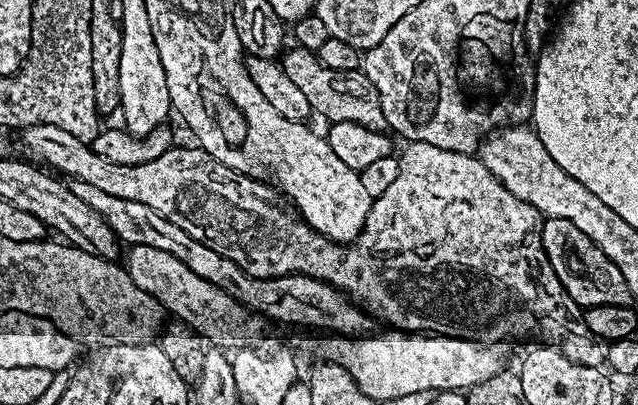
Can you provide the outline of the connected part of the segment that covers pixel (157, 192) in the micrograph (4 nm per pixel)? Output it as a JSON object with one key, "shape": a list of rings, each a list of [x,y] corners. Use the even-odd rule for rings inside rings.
{"shape":[[[37,124],[31,128],[21,129],[20,136],[22,136],[22,144],[26,147],[25,155],[29,157],[31,161],[37,162],[39,165],[45,166],[47,169],[53,170],[55,173],[61,174],[63,177],[69,178],[70,180],[79,180],[80,182],[88,182],[88,186],[96,186],[96,190],[104,190],[104,194],[116,194],[116,198],[128,198],[128,202],[144,202],[144,206],[148,206],[152,210],[156,210],[156,214],[160,214],[169,222],[172,226],[180,226],[180,230],[184,230],[184,234],[188,234],[192,238],[196,238],[196,242],[204,242],[204,246],[208,246],[212,250],[216,250],[216,254],[220,254],[224,258],[228,258],[228,262],[236,262],[236,266],[240,266],[240,270],[244,270],[250,276],[256,278],[272,278],[275,280],[277,276],[288,276],[291,274],[297,274],[300,276],[310,276],[314,280],[322,280],[325,284],[330,284],[333,288],[338,289],[339,292],[346,293],[355,304],[361,306],[375,321],[383,320],[386,326],[389,326],[394,330],[401,330],[404,332],[417,332],[419,334],[433,334],[435,336],[455,336],[461,340],[475,340],[480,344],[497,344],[499,342],[507,342],[506,340],[518,340],[521,336],[534,336],[539,332],[543,336],[547,345],[553,346],[560,349],[563,354],[566,355],[572,362],[580,362],[580,366],[592,366],[593,368],[602,368],[604,364],[604,348],[600,343],[598,337],[593,336],[585,324],[580,319],[579,309],[576,307],[574,299],[564,290],[564,286],[560,282],[560,278],[556,278],[556,270],[552,270],[552,262],[548,262],[548,254],[544,250],[542,245],[542,221],[544,219],[541,212],[536,210],[536,206],[528,206],[528,202],[520,202],[520,198],[516,198],[516,194],[512,194],[501,184],[501,182],[495,178],[490,171],[488,171],[482,164],[481,159],[477,155],[468,152],[453,152],[452,150],[440,150],[440,146],[428,146],[428,142],[410,142],[405,145],[406,149],[400,152],[398,156],[398,165],[400,166],[400,174],[396,174],[396,179],[393,180],[392,186],[388,186],[388,190],[384,190],[384,194],[373,197],[370,213],[366,219],[366,224],[362,228],[362,233],[358,235],[355,240],[350,244],[337,244],[335,240],[329,240],[324,238],[324,234],[320,234],[315,228],[311,228],[305,220],[301,218],[295,218],[289,216],[286,212],[281,212],[272,201],[266,200],[265,192],[266,188],[253,176],[245,176],[243,172],[237,172],[232,170],[228,166],[224,166],[220,162],[216,162],[216,158],[212,158],[212,154],[208,154],[203,148],[197,146],[189,146],[190,148],[178,148],[179,146],[172,146],[164,154],[160,154],[160,158],[152,158],[152,162],[144,162],[143,164],[137,164],[136,166],[116,166],[112,162],[108,162],[108,158],[100,158],[100,154],[96,154],[90,149],[89,143],[82,141],[80,138],[72,138],[72,134],[68,134],[68,130],[60,130],[58,126],[48,126],[47,124]]]}

